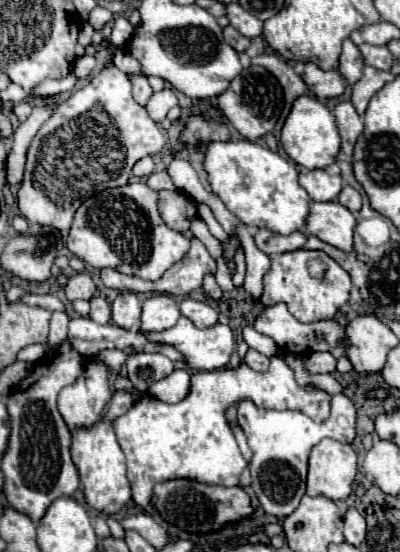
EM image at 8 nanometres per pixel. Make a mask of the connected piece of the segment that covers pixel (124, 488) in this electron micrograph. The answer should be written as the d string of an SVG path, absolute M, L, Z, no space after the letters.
M118 390L112 400L110 408L106 414L104 422L98 422L90 430L74 430L72 432L72 460L78 466L80 472L80 482L84 486L84 496L86 502L104 512L104 514L116 514L122 510L124 504L132 500L132 490L130 490L130 480L126 476L126 462L124 462L124 452L116 442L116 434L112 428L112 420L122 416L130 406L134 404L134 398L128 390Z

